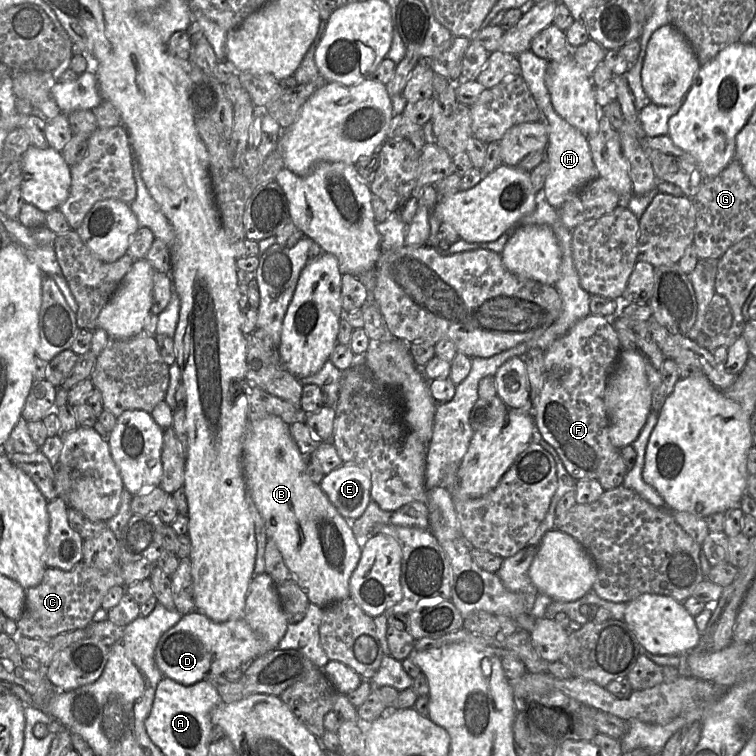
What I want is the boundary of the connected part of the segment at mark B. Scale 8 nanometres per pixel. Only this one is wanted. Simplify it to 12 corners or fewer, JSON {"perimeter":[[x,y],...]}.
{"perimeter":[[249,422],[247,489],[310,603],[350,597],[362,548],[290,425]]}

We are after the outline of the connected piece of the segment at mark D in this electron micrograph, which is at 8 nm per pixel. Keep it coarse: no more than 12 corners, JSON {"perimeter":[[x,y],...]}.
{"perimeter":[[193,611],[160,638],[155,664],[183,685],[244,668],[262,643],[244,618]]}

